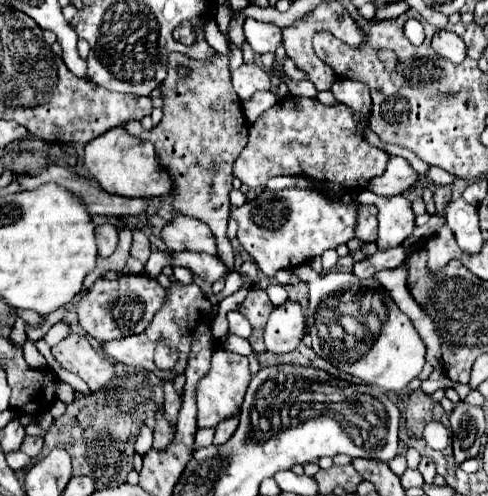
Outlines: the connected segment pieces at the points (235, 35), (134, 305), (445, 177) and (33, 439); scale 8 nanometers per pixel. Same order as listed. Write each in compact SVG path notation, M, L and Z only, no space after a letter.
M233 16L231 22L229 22L229 42L235 44L237 48L241 48L243 42L245 42L243 22L245 22L245 16Z
M145 274L121 276L119 280L97 280L91 290L81 292L81 300L77 306L79 324L89 336L93 336L101 344L123 336L139 334L153 320L153 314L161 308L163 300L165 300L163 286L155 278L149 278Z
M429 166L427 178L429 178L433 184L453 184L453 182L455 182L455 176L453 176L453 174L449 174L449 172L445 172L445 170L437 168L437 166L435 166L435 168Z
M27 436L21 446L21 450L31 458L35 458L41 452L41 448L43 448L43 438L37 438L37 436Z

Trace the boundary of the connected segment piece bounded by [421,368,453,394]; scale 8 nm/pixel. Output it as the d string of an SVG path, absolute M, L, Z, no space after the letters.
M435 368L433 374L421 384L421 390L423 390L425 394L433 394L433 392L439 390L439 388L453 388L453 380L447 378L447 374L445 374L443 368Z

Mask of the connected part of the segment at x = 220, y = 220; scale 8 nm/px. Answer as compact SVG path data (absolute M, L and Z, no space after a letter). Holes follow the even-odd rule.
M171 54L169 56L169 74L167 74L167 78L165 78L165 82L161 84L161 88L163 88L163 92L165 92L165 96L163 96L163 100L165 100L165 106L163 106L163 120L153 128L153 130L145 130L143 126L141 126L141 122L139 120L129 120L129 122L125 122L123 124L123 128L141 140L149 140L149 142L153 142L155 144L155 150L157 150L157 162L161 162L161 164L165 164L167 168L169 168L169 174L171 174L171 178L173 178L173 182L175 182L175 208L181 212L181 214L185 214L185 216L191 216L191 218L197 218L197 220L201 220L201 222L207 222L207 226L213 230L213 234L215 234L215 238L217 238L217 246L219 246L219 258L227 264L227 268L229 270L233 270L233 248L231 248L231 242L229 242L229 238L225 236L225 232L227 232L227 218L229 218L229 214L231 214L231 204L229 204L229 190L231 190L231 182L233 182L233 164L235 164L235 160L239 158L239 152L247 146L247 122L245 122L245 116L241 114L241 100L239 100L239 96L235 94L235 90L233 90L233 86L231 86L231 72L229 72L229 58L227 56L223 56L223 54L217 54L217 58L213 58L213 62L199 62L199 60L193 60L193 58L187 58L185 54ZM181 66L185 66L187 68L187 74L185 76L181 76L179 74L179 68Z

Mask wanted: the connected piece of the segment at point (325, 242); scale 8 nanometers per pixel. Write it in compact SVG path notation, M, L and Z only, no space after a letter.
M283 188L283 190L265 190L261 192L255 200L245 202L241 208L233 210L235 220L239 222L237 230L237 240L241 246L253 256L257 262L259 270L267 276L275 276L277 270L291 270L301 264L311 262L315 256L321 256L329 248L337 248L339 244L347 244L351 238L355 238L355 228L357 228L357 212L359 212L359 202L349 200L343 202L337 196L327 196L319 190L309 190L309 188Z

